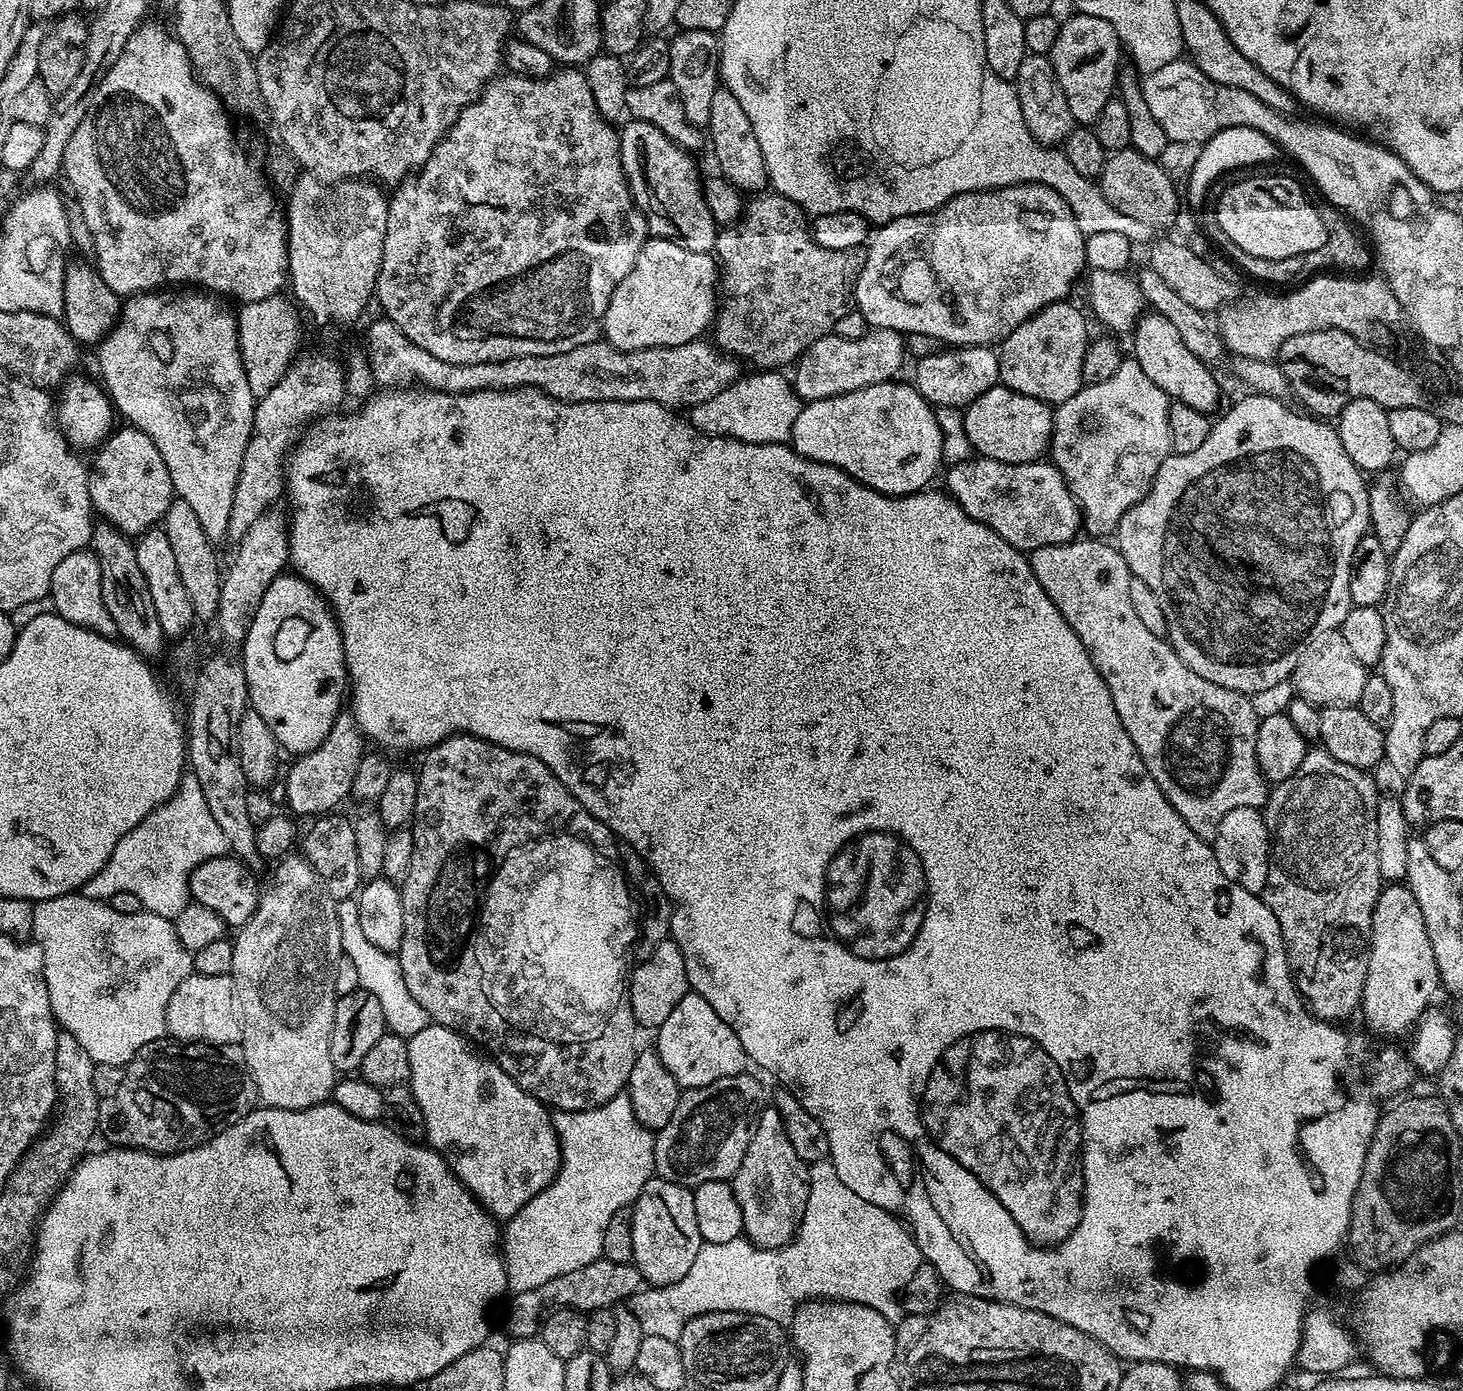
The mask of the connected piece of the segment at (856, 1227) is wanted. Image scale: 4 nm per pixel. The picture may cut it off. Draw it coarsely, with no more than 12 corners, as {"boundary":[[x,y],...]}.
{"boundary":[[831,1159],[808,1170],[796,1238],[704,1244],[630,1307],[679,1341],[707,1312],[791,1325],[806,1300],[893,1322],[922,1262]]}

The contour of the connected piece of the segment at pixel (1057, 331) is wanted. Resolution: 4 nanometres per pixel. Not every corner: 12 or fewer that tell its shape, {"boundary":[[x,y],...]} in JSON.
{"boundary":[[1053,302],[999,345],[1000,384],[1049,406],[1084,387],[1088,324]]}

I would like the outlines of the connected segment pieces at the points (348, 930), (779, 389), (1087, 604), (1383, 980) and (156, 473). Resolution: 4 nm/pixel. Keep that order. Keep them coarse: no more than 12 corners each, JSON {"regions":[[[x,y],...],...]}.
{"regions":[[[354,898],[336,903],[341,953],[404,1039],[431,1023],[399,959],[367,941]],[[776,370],[690,409],[707,436],[788,444],[802,407]],[[1100,538],[1031,549],[1154,782],[1212,842],[1263,809],[1251,695],[1194,674]],[[1389,883],[1372,915],[1364,1020],[1411,1033],[1441,988],[1422,910]],[[117,427],[90,464],[93,509],[136,538],[174,493],[158,446]]]}

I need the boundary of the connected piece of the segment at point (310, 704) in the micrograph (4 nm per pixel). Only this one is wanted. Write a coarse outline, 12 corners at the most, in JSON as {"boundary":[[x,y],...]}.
{"boundary":[[295,574],[242,645],[250,707],[314,750],[346,696],[340,626]]}

